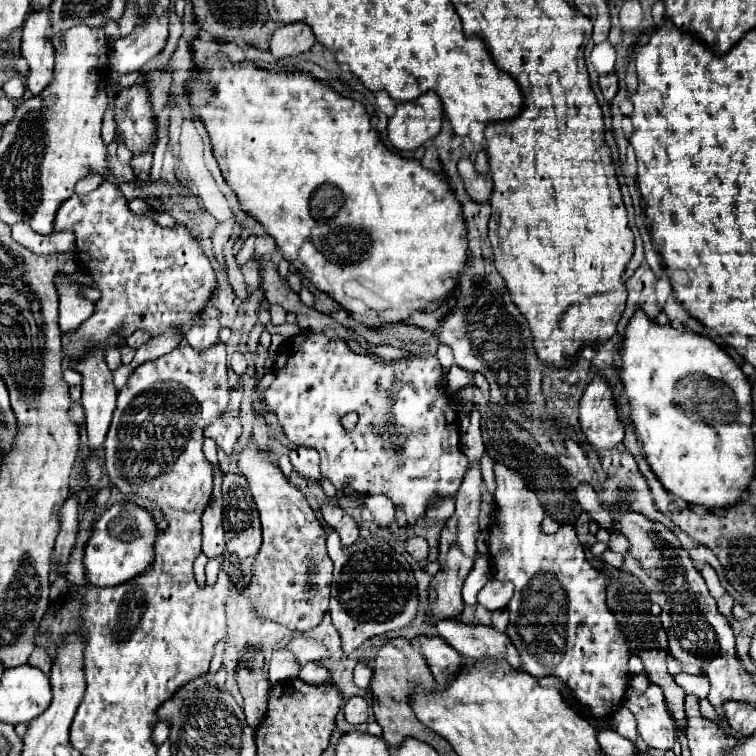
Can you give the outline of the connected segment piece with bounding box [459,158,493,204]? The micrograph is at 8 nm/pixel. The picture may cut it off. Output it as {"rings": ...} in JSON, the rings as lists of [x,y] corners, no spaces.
{"rings":[[[461,158],[459,176],[465,182],[465,190],[467,190],[467,194],[473,202],[477,202],[477,204],[489,202],[489,196],[491,196],[491,190],[493,190],[491,178],[487,178],[485,174],[477,174],[475,168],[473,168],[473,160]]]}

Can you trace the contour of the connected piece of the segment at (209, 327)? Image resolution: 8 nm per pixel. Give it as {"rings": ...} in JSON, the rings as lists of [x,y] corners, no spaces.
{"rings":[[[199,320],[189,328],[185,340],[195,350],[209,350],[219,340],[219,330],[221,330],[219,320]]]}

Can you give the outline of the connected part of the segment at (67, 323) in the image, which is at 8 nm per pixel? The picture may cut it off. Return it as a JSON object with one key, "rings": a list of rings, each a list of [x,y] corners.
{"rings":[[[55,278],[59,292],[59,326],[63,332],[75,330],[93,314],[93,302],[79,296],[79,286],[67,278]]]}

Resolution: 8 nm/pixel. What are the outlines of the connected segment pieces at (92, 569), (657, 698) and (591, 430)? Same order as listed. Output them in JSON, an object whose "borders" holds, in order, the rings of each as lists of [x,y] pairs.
{"borders":[[[[113,504],[101,518],[93,524],[89,542],[83,550],[85,578],[93,586],[117,586],[137,574],[145,572],[149,562],[153,562],[153,544],[157,536],[157,526],[153,518],[135,504]]],[[[649,684],[645,694],[637,694],[635,690],[629,692],[625,698],[625,706],[637,718],[639,736],[649,748],[669,750],[675,742],[675,724],[667,712],[665,698],[659,694],[657,684]]],[[[595,376],[583,392],[579,424],[595,450],[617,448],[623,442],[623,426],[617,418],[611,390],[601,376]]]]}

